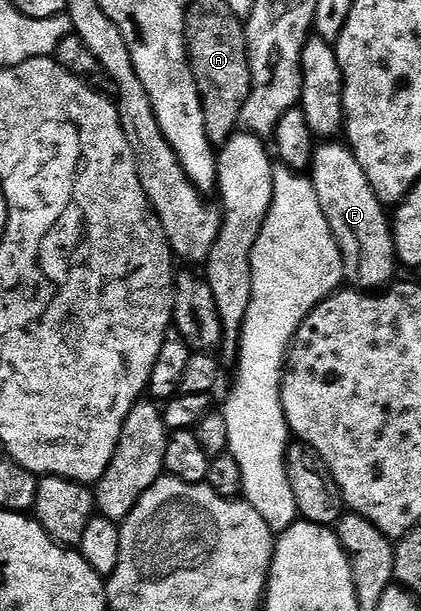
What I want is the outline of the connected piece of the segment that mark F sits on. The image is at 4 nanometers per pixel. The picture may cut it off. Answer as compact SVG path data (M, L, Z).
M322 143L315 148L314 157L308 168L309 176L314 182L314 190L320 199L320 207L328 219L328 227L338 241L342 252L342 272L347 286L357 287L363 291L381 291L395 280L394 265L394 230L391 218L388 216L387 206L372 191L372 183L368 183L368 175L360 163L356 163L356 155L351 151L349 144Z

